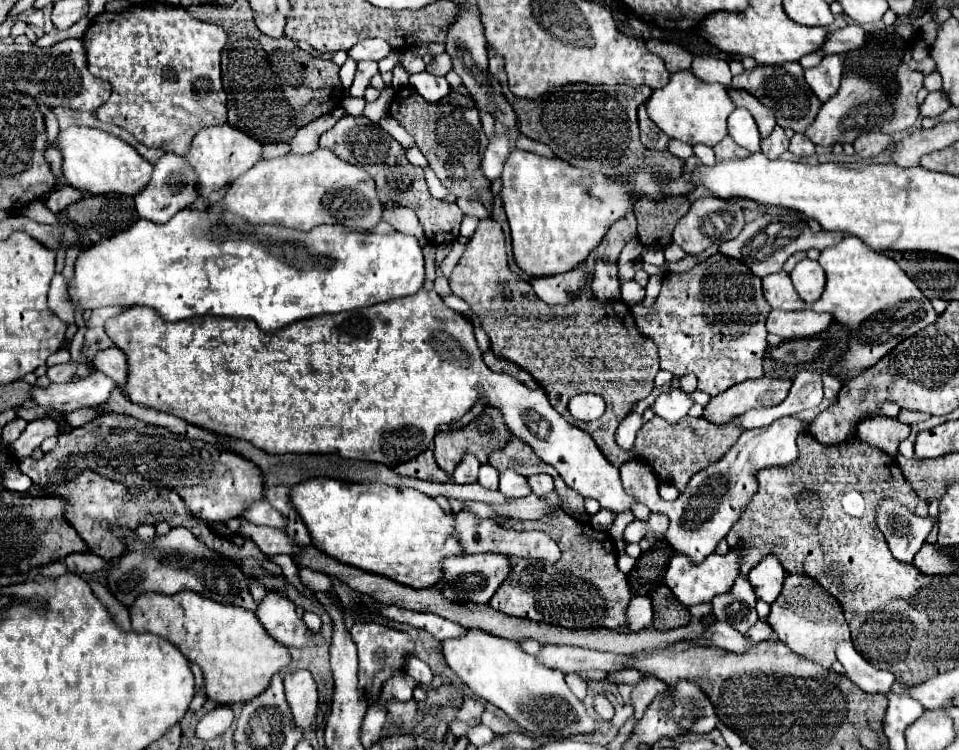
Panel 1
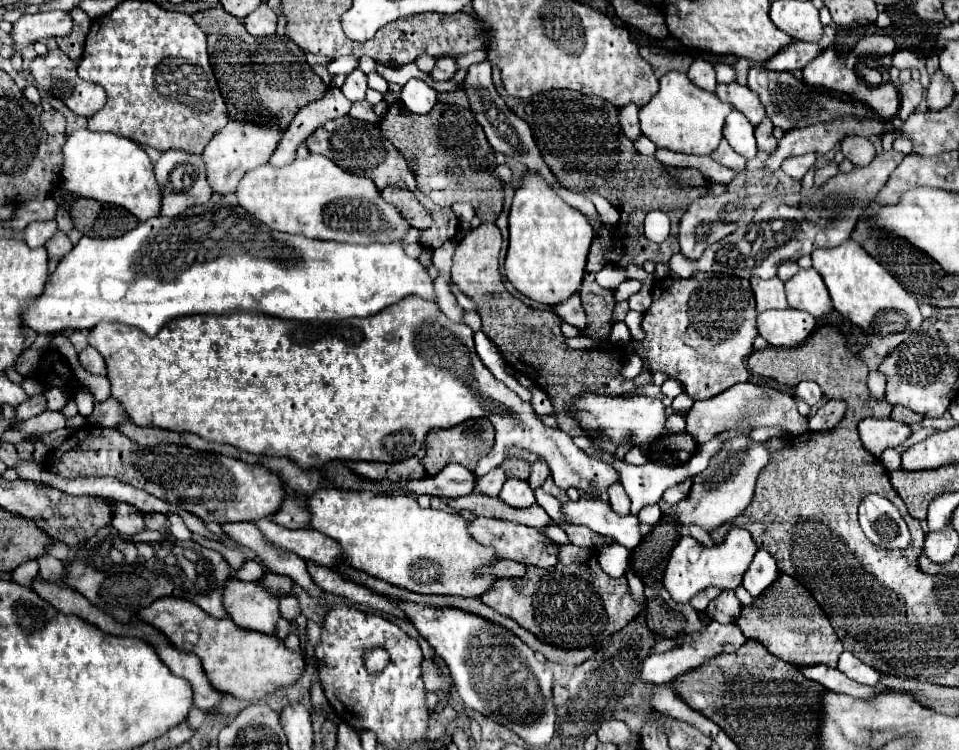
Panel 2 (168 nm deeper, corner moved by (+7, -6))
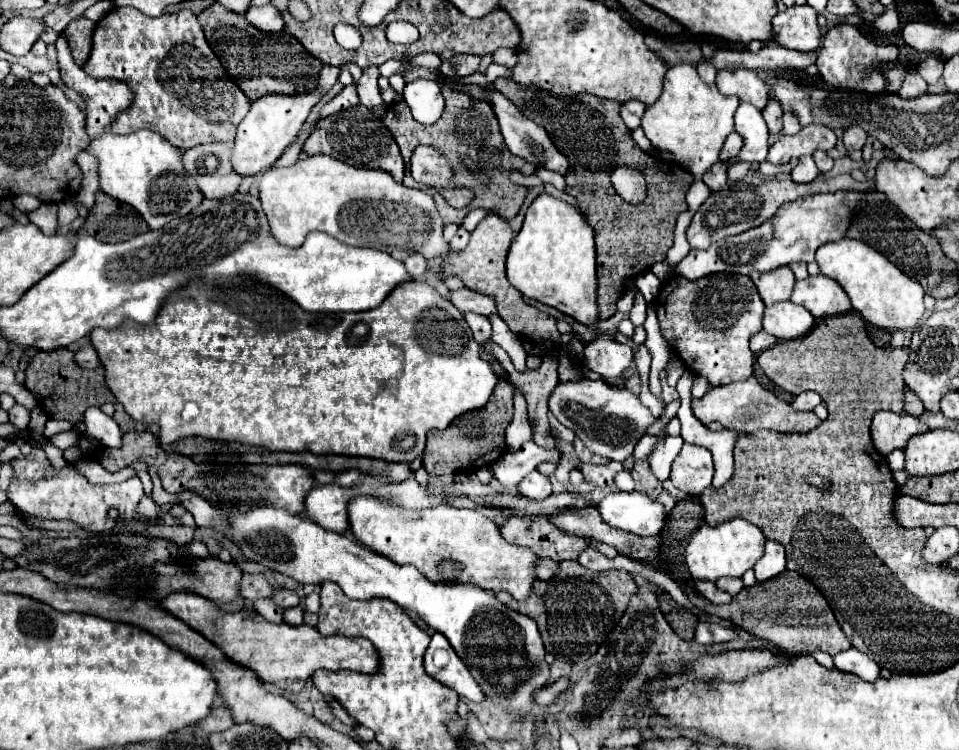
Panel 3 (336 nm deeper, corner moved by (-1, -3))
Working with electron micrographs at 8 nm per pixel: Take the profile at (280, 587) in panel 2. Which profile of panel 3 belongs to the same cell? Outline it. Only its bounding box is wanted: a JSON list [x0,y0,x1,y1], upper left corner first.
[240,574,274,600]

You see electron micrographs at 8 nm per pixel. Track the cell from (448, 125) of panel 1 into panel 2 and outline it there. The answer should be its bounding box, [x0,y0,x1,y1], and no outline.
[380,103,504,223]

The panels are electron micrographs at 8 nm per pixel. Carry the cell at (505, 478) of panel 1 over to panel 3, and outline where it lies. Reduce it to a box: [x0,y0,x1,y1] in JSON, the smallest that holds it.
[518,470,552,500]

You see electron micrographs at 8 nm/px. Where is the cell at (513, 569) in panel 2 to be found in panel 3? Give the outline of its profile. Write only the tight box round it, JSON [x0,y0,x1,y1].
[534,558,558,580]

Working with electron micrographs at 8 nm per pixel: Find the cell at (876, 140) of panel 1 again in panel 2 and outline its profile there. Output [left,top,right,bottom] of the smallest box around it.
[840,135,876,167]

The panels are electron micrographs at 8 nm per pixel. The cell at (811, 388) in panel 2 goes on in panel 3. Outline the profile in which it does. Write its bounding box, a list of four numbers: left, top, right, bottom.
[792,390,822,410]

